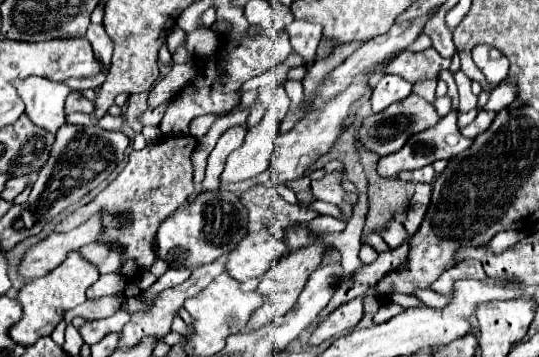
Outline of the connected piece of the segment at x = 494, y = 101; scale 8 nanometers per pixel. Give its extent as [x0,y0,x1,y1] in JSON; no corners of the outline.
[483,84,515,112]

